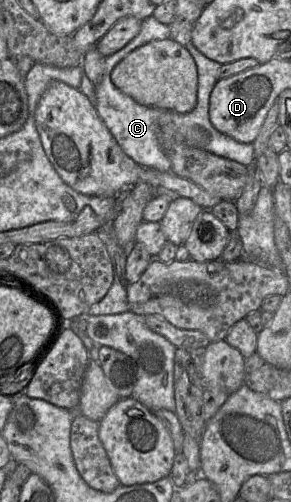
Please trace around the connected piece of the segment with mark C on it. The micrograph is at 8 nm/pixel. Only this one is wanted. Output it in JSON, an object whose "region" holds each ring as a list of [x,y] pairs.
{"region":[[[154,16],[143,19],[139,33],[122,49],[105,58],[104,74],[99,84],[95,87],[94,99],[94,106],[98,115],[123,151],[139,165],[159,171],[170,171],[171,163],[159,143],[158,112],[171,110],[139,104],[112,83],[111,72],[118,62],[136,48],[153,40],[167,38],[170,38],[169,25],[159,22]]]}

